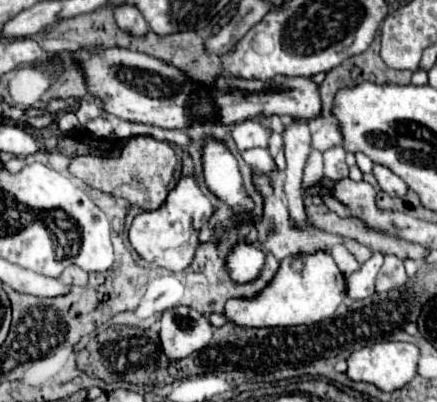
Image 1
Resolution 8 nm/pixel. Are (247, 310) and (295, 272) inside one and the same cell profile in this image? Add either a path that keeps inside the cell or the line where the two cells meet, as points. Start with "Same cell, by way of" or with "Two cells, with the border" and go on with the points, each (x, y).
Same cell, by way of (276, 298)

